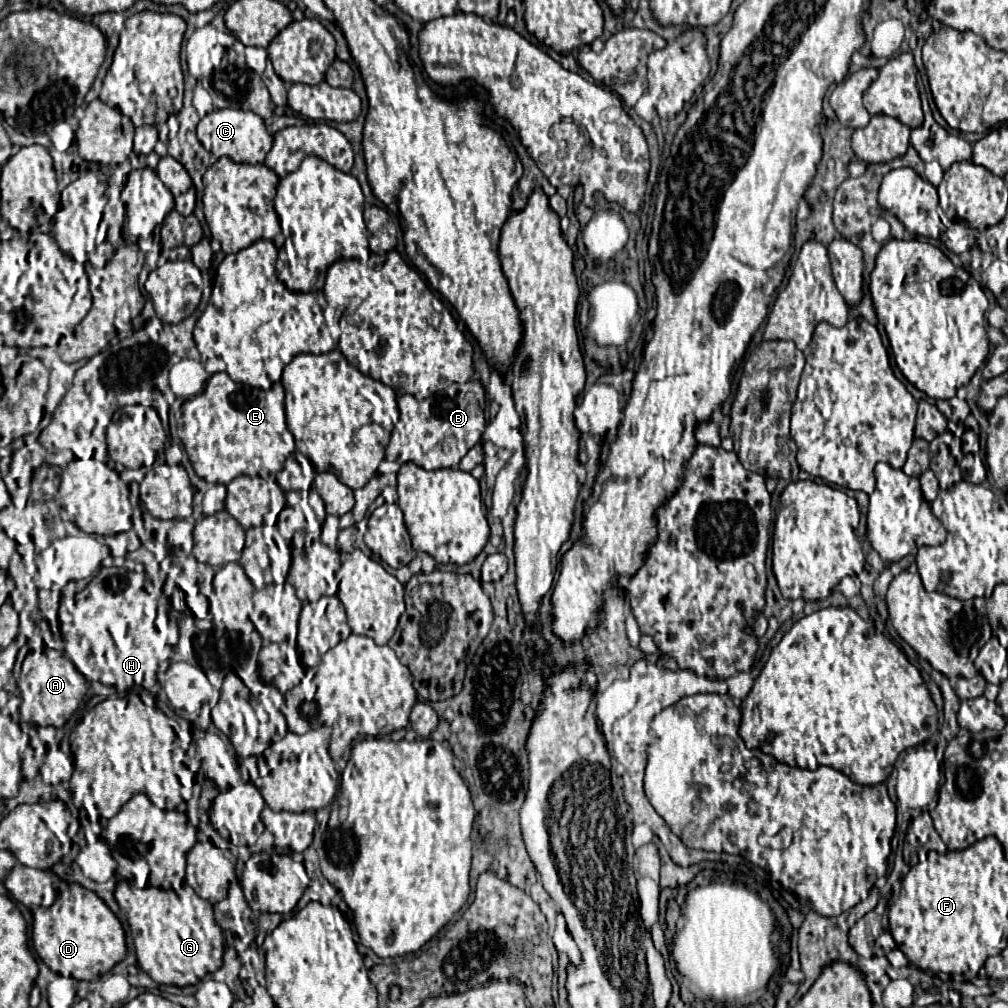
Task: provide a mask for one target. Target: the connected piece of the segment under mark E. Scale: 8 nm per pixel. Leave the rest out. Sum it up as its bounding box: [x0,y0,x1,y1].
[181,372,295,484]

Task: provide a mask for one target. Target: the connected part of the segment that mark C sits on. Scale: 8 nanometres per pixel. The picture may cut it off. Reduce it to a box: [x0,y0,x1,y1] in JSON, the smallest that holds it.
[197,108,273,164]

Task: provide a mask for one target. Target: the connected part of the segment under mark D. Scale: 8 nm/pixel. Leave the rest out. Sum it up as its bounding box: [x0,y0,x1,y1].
[33,884,127,980]

